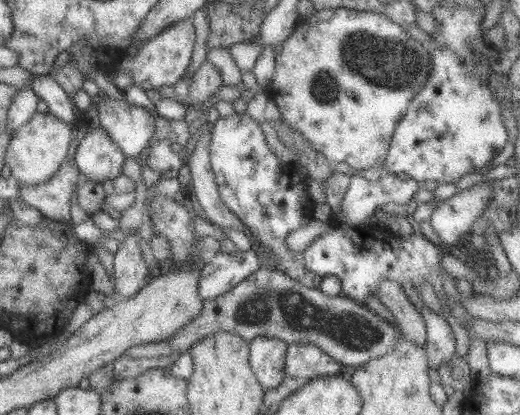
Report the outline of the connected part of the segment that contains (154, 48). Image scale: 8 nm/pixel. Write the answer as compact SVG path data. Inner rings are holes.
M188 18L178 21L169 27L163 28L156 36L148 39L137 56L132 58L128 54L119 61L116 70L129 73L133 77L133 89L140 91L152 90L177 84L183 79L187 68L191 64L191 53L195 45L195 25L193 19Z

